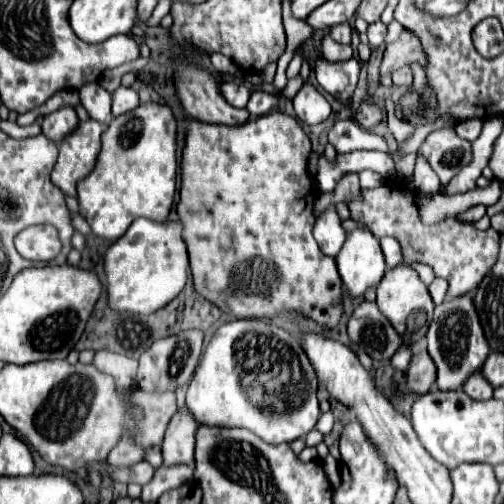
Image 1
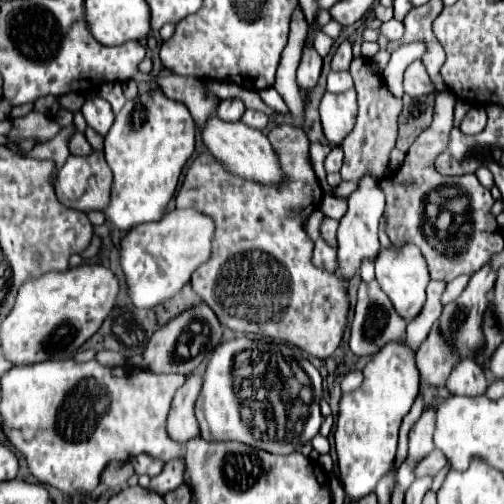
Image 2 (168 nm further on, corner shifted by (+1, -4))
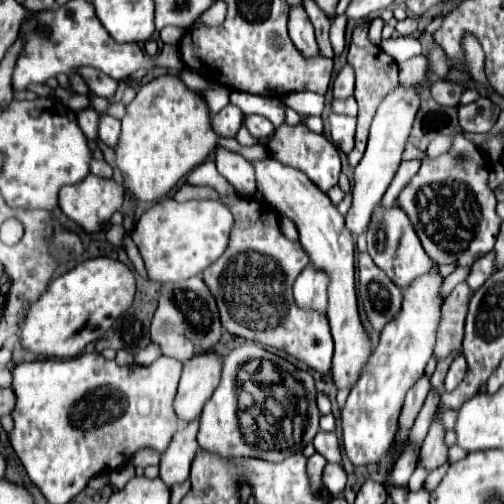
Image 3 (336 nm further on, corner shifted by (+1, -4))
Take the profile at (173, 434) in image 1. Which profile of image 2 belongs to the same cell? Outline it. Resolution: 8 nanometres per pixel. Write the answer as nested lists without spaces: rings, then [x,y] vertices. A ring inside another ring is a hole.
[[[190,374],[186,382],[176,390],[170,416],[168,416],[168,434],[172,440],[184,444],[190,438],[198,436],[198,422],[194,416],[194,402],[202,388],[202,376]]]

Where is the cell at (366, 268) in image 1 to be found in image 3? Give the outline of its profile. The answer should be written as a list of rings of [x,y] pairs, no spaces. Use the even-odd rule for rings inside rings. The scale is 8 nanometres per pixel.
[[[398,86],[392,94],[388,94],[382,104],[378,106],[378,112],[374,116],[374,122],[370,126],[368,146],[360,160],[360,164],[354,168],[354,186],[352,186],[352,206],[346,214],[346,228],[352,236],[360,236],[366,232],[374,210],[378,208],[388,184],[392,182],[396,168],[402,158],[404,144],[408,142],[408,134],[414,122],[418,110],[418,90],[408,90]]]

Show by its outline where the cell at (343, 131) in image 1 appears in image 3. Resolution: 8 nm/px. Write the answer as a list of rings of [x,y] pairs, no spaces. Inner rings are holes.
[[[284,122],[278,128],[278,138],[270,140],[270,152],[276,156],[276,160],[282,160],[284,164],[290,164],[292,168],[306,172],[306,176],[310,176],[310,180],[314,184],[318,184],[318,188],[322,192],[328,192],[332,186],[338,184],[338,176],[340,176],[338,148],[328,138],[324,138],[322,134],[308,130],[304,124],[290,126]]]

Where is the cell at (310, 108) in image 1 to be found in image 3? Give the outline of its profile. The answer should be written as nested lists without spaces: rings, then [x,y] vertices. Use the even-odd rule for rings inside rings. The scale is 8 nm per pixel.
[[[290,8],[290,20],[288,20],[288,32],[290,32],[290,38],[294,42],[294,46],[298,48],[298,52],[304,56],[304,58],[314,58],[314,56],[320,56],[320,50],[318,50],[318,42],[314,38],[314,28],[304,12],[304,8]]]

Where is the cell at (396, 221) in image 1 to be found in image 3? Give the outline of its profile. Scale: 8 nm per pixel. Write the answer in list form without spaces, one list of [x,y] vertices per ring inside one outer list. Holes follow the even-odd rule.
[[[462,134],[452,138],[450,150],[436,158],[424,158],[420,172],[408,182],[408,186],[400,192],[396,204],[400,210],[406,212],[410,218],[426,254],[438,264],[458,264],[458,266],[472,266],[478,258],[492,252],[498,230],[502,220],[496,214],[496,198],[494,192],[488,188],[488,162],[482,158],[478,148],[466,140]]]

